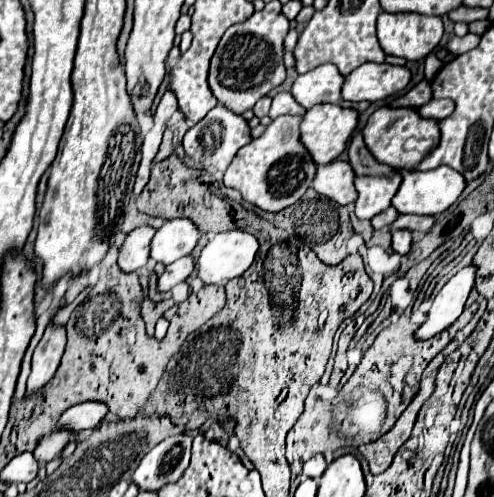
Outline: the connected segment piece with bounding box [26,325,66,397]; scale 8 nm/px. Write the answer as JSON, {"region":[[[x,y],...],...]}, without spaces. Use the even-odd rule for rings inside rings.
{"region":[[[48,325],[48,329],[44,331],[44,337],[34,349],[32,373],[26,383],[26,397],[30,397],[32,393],[38,393],[54,377],[64,353],[64,345],[66,345],[64,327]]]}

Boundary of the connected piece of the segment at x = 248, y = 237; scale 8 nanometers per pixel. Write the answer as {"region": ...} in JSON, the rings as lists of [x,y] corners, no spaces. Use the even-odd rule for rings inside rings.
{"region":[[[240,229],[216,233],[196,259],[198,277],[204,285],[226,285],[252,265],[258,247],[252,233]]]}

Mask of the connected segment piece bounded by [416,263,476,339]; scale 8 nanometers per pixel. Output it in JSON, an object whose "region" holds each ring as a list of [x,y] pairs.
{"region":[[[470,263],[460,269],[436,295],[434,305],[428,313],[428,319],[416,331],[418,339],[428,339],[440,331],[444,331],[452,321],[456,321],[464,309],[464,303],[476,281],[476,265]]]}

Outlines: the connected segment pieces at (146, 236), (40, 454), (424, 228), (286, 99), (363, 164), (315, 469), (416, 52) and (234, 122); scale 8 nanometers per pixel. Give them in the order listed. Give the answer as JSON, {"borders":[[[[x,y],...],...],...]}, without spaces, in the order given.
{"borders":[[[[138,227],[128,233],[128,237],[122,245],[122,257],[118,261],[122,271],[126,271],[126,273],[136,271],[148,261],[150,243],[152,243],[154,233],[156,233],[154,227]]],[[[54,429],[48,435],[38,439],[38,445],[34,449],[34,457],[38,463],[48,463],[56,457],[60,457],[60,453],[64,451],[64,447],[76,437],[78,433],[72,429]]],[[[400,215],[392,229],[398,227],[398,229],[410,229],[410,231],[422,231],[422,233],[428,233],[436,223],[436,217],[434,215]]],[[[280,91],[274,95],[272,101],[272,109],[270,109],[270,117],[276,119],[280,115],[304,115],[306,109],[294,99],[294,95],[290,91]]],[[[356,131],[352,135],[348,153],[350,153],[350,165],[356,171],[356,175],[392,175],[392,173],[396,173],[392,167],[378,163],[372,157],[372,153],[368,153],[360,131]]],[[[314,455],[310,461],[304,463],[304,471],[302,471],[302,475],[304,475],[304,477],[312,477],[312,479],[318,481],[318,479],[322,477],[322,473],[324,473],[326,467],[328,467],[328,463],[326,463],[324,455]]],[[[386,13],[378,15],[378,41],[388,55],[418,61],[430,55],[442,39],[440,17],[422,13]]],[[[216,105],[212,111],[206,113],[204,119],[200,119],[192,129],[186,131],[184,151],[186,151],[188,157],[194,157],[196,153],[202,153],[208,163],[218,163],[218,161],[230,163],[232,157],[238,153],[238,149],[248,145],[250,141],[252,141],[252,135],[250,135],[248,121],[242,115],[230,111],[228,107]]]]}

